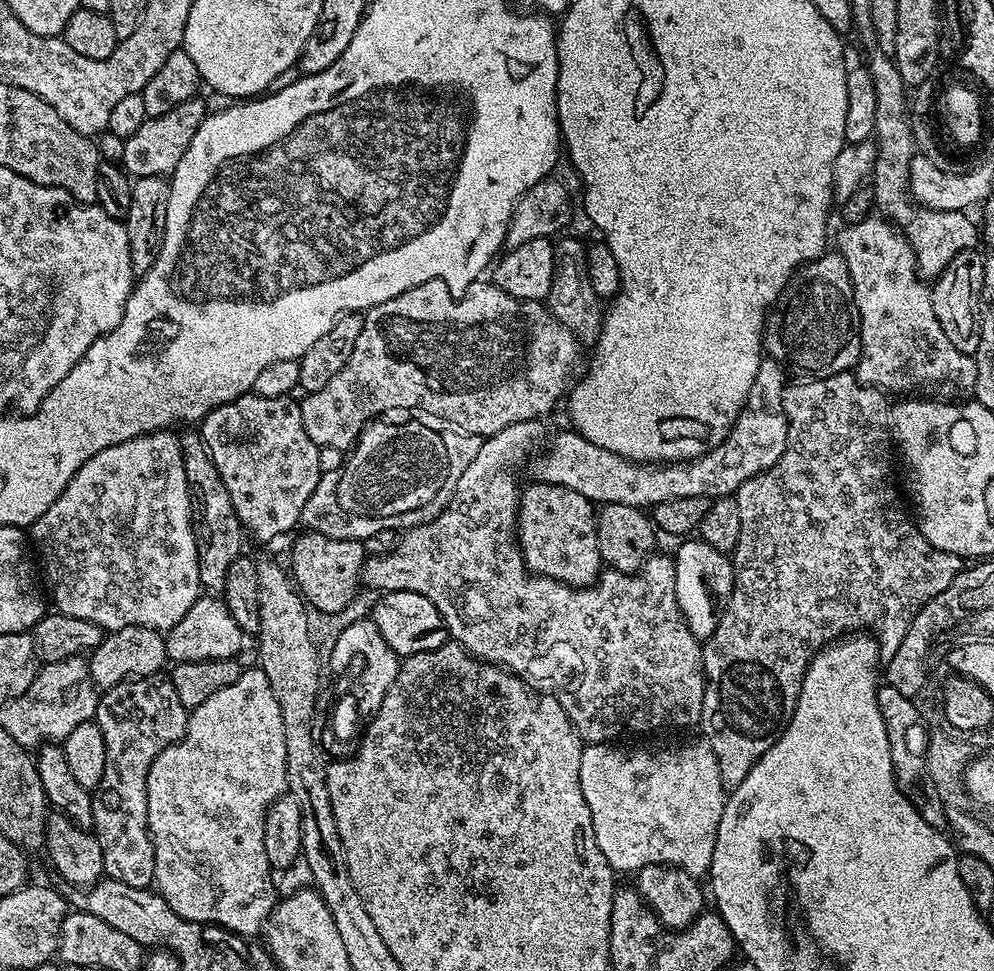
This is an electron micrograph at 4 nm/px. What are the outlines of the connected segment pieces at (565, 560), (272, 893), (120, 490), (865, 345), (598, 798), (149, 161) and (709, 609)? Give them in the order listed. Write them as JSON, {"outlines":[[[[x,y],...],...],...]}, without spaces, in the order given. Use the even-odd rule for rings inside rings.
{"outlines":[[[[532,482],[529,488],[525,487],[520,493],[520,512],[516,516],[516,538],[520,541],[525,568],[537,576],[557,580],[572,588],[588,588],[595,584],[602,571],[596,533],[596,513],[597,509],[591,500],[582,498],[582,494],[574,490],[566,490],[566,486]]],[[[258,666],[245,667],[241,671],[238,682],[226,686],[226,690],[218,690],[218,694],[210,694],[202,706],[191,709],[188,717],[188,729],[184,737],[176,744],[171,744],[150,766],[150,774],[146,782],[146,798],[148,799],[148,833],[154,842],[154,888],[160,897],[184,920],[193,920],[199,924],[215,924],[217,928],[227,928],[241,938],[249,938],[261,931],[268,923],[268,916],[278,903],[278,893],[274,883],[274,869],[268,864],[263,842],[263,824],[267,811],[276,799],[287,793],[286,778],[286,734],[282,726],[282,710],[278,710],[278,698],[274,698],[274,690],[270,690],[270,678]]],[[[168,430],[151,432],[94,454],[74,478],[70,478],[54,506],[31,524],[30,540],[36,543],[44,576],[48,579],[48,592],[56,603],[55,611],[70,618],[86,618],[86,622],[94,622],[108,632],[117,632],[126,626],[167,630],[182,622],[186,610],[200,599],[201,564],[196,546],[190,546],[194,554],[188,552],[188,556],[192,558],[186,560],[186,554],[176,556],[178,562],[194,564],[194,578],[182,576],[180,584],[170,584],[170,596],[110,596],[120,594],[110,590],[140,590],[136,580],[150,580],[144,572],[148,566],[142,564],[142,560],[152,560],[160,566],[164,558],[162,552],[148,556],[150,544],[156,548],[160,540],[162,548],[162,540],[174,540],[174,506],[192,502],[180,441],[172,435]],[[138,472],[146,476],[162,472],[164,478],[142,482]]],[[[873,214],[862,222],[841,227],[838,251],[846,262],[848,279],[852,281],[852,299],[860,325],[860,360],[854,375],[860,379],[861,384],[879,388],[888,394],[897,392],[900,398],[931,398],[952,402],[967,397],[964,396],[967,392],[969,395],[976,391],[975,359],[965,349],[954,346],[946,330],[942,330],[934,314],[929,285],[916,267],[912,245],[901,235],[897,225],[893,221],[892,225],[888,220],[891,219]]],[[[616,742],[607,744],[590,744],[582,754],[582,766],[578,770],[578,778],[582,782],[582,798],[586,798],[586,806],[590,806],[590,818],[594,822],[594,838],[598,842],[598,850],[610,862],[617,873],[635,874],[651,864],[669,864],[671,868],[686,870],[686,874],[697,878],[707,877],[714,858],[714,842],[718,838],[718,822],[722,822],[722,810],[726,793],[722,786],[722,774],[718,774],[718,758],[714,758],[714,750],[706,742],[688,744],[685,748],[676,748],[673,752],[647,752],[644,748],[619,748]]],[[[200,98],[182,102],[182,106],[174,106],[170,114],[149,116],[134,130],[134,134],[126,137],[122,155],[122,167],[129,177],[163,176],[171,177],[172,171],[182,162],[182,154],[186,154],[186,146],[194,139],[198,126],[204,120],[206,109]]],[[[688,538],[681,544],[684,545],[674,552],[678,606],[696,639],[703,642],[710,634],[714,634],[720,615],[732,596],[732,561],[725,553],[714,550],[714,546],[705,540]]]]}

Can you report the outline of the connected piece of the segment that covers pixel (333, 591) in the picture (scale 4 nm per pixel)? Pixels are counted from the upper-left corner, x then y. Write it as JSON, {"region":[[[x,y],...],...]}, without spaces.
{"region":[[[321,532],[303,533],[304,537],[292,548],[292,564],[290,563],[290,575],[301,596],[313,609],[325,612],[328,616],[336,616],[356,596],[356,591],[361,591],[362,581],[360,570],[362,567],[362,544],[359,539],[354,540],[330,540]]]}

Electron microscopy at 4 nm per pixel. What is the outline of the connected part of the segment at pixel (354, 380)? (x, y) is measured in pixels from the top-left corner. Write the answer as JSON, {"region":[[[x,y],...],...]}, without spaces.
{"region":[[[431,280],[398,294],[398,298],[390,298],[390,302],[382,302],[378,306],[367,309],[362,334],[358,334],[358,342],[354,342],[354,350],[350,354],[346,366],[342,366],[342,370],[338,370],[338,374],[334,374],[334,378],[330,378],[330,382],[326,382],[326,386],[322,386],[322,390],[307,393],[303,397],[305,400],[299,401],[302,410],[302,426],[306,426],[306,434],[310,434],[313,442],[319,448],[351,449],[369,424],[377,418],[383,417],[380,416],[383,412],[392,412],[395,408],[421,408],[422,411],[429,412],[430,415],[437,416],[438,419],[445,420],[446,423],[453,424],[454,427],[461,428],[464,432],[469,432],[470,435],[476,436],[475,438],[487,438],[498,434],[498,430],[506,430],[506,426],[510,426],[514,422],[548,418],[548,415],[555,410],[556,403],[559,400],[561,403],[569,391],[570,381],[568,382],[568,379],[571,378],[572,371],[576,368],[576,359],[580,356],[582,345],[576,339],[575,334],[566,326],[562,326],[558,322],[558,318],[554,318],[541,301],[519,300],[506,294],[506,290],[502,290],[494,282],[484,283],[471,284],[467,292],[457,298],[446,286],[446,282]]]}

